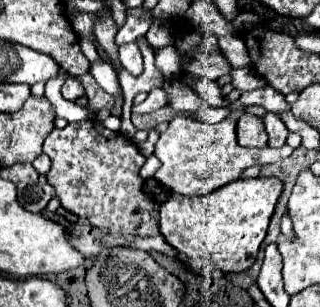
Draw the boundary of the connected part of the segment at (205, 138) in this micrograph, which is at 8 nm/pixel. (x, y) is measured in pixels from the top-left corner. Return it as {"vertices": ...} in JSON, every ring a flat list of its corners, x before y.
{"vertices":[[231,114,225,122,205,124,191,118,173,118,169,128,161,132,155,145,154,155,161,160,159,172,153,176,167,190,181,196,205,196,237,178,253,164,277,164,291,156,291,146,281,148,243,148,237,144,237,116]]}

